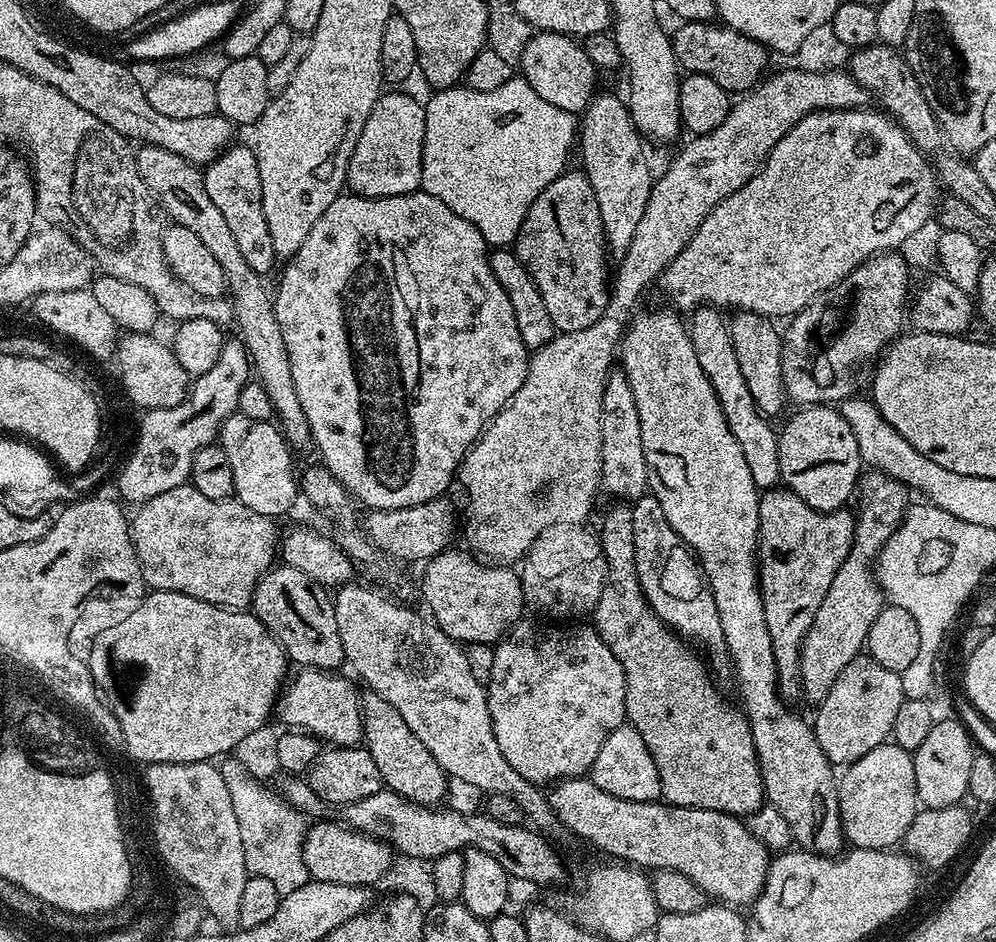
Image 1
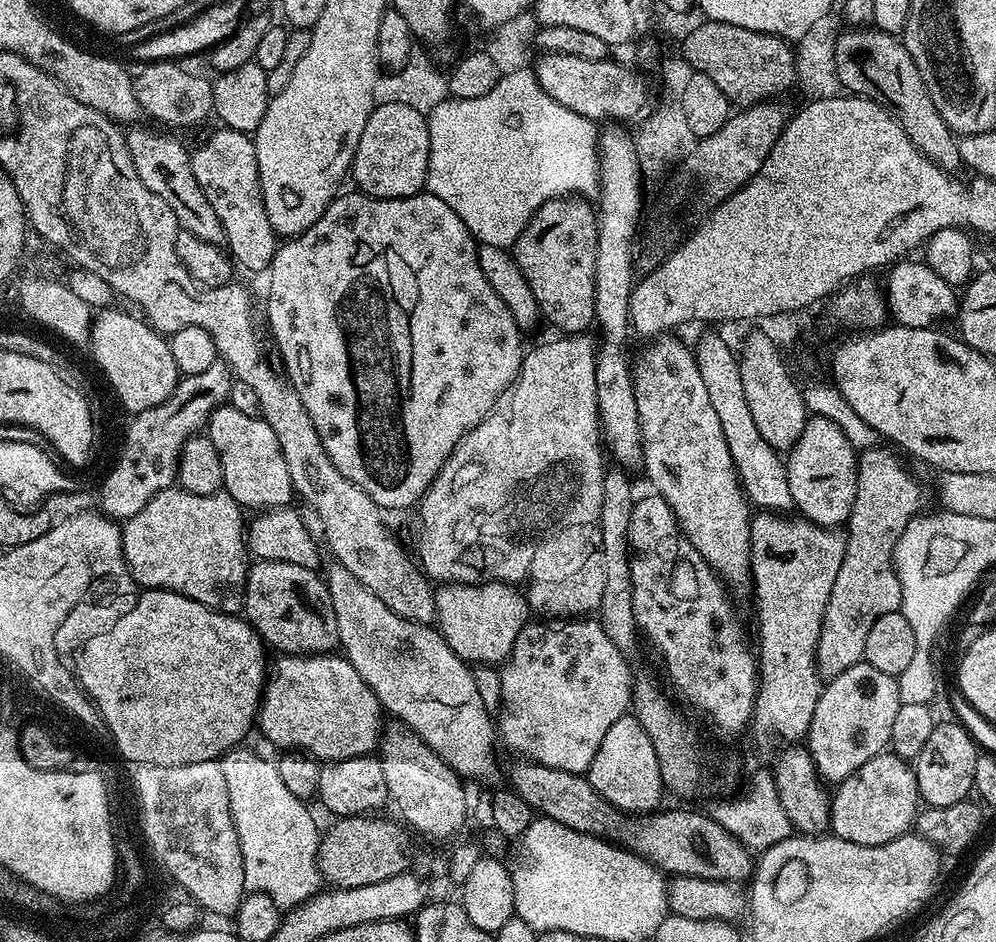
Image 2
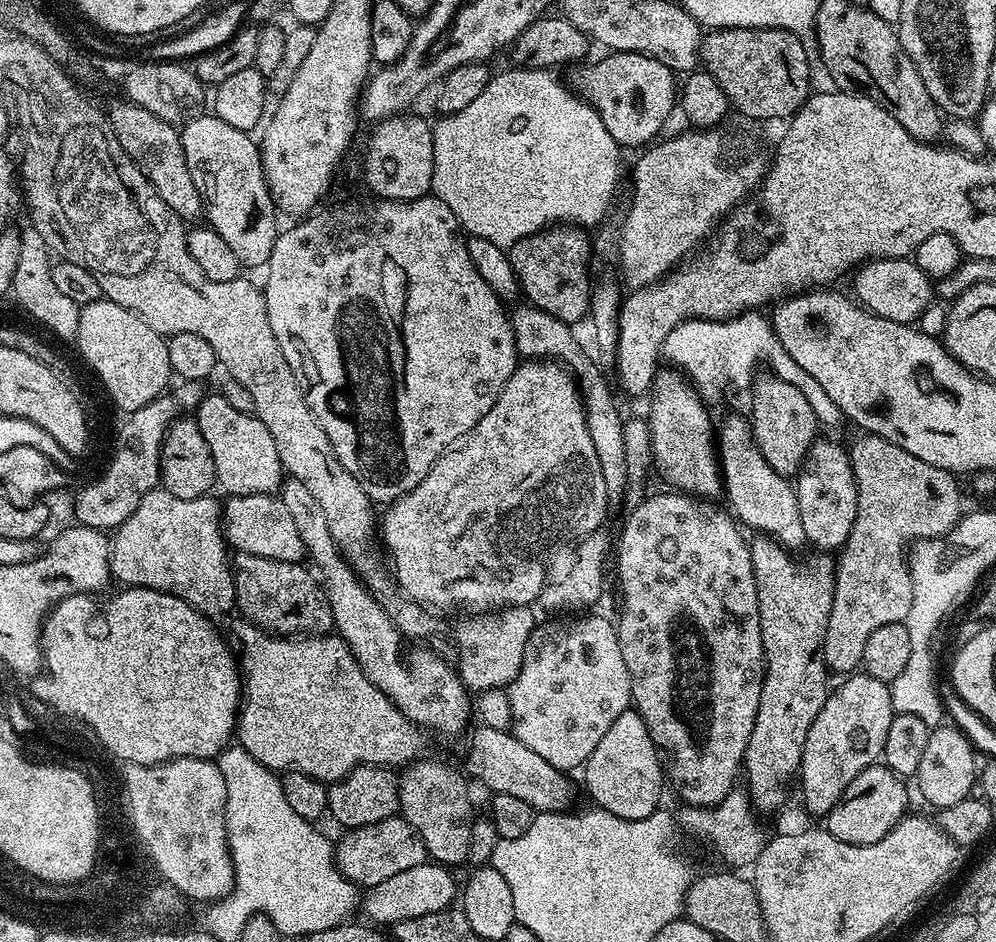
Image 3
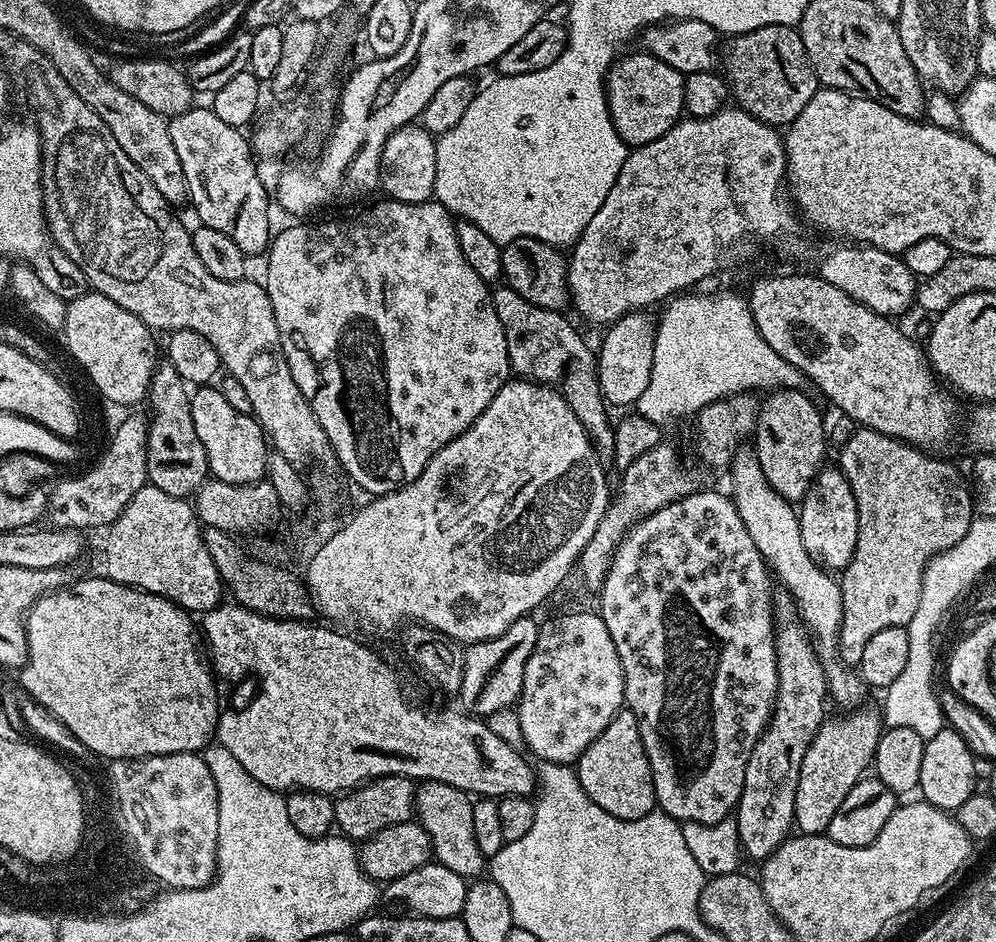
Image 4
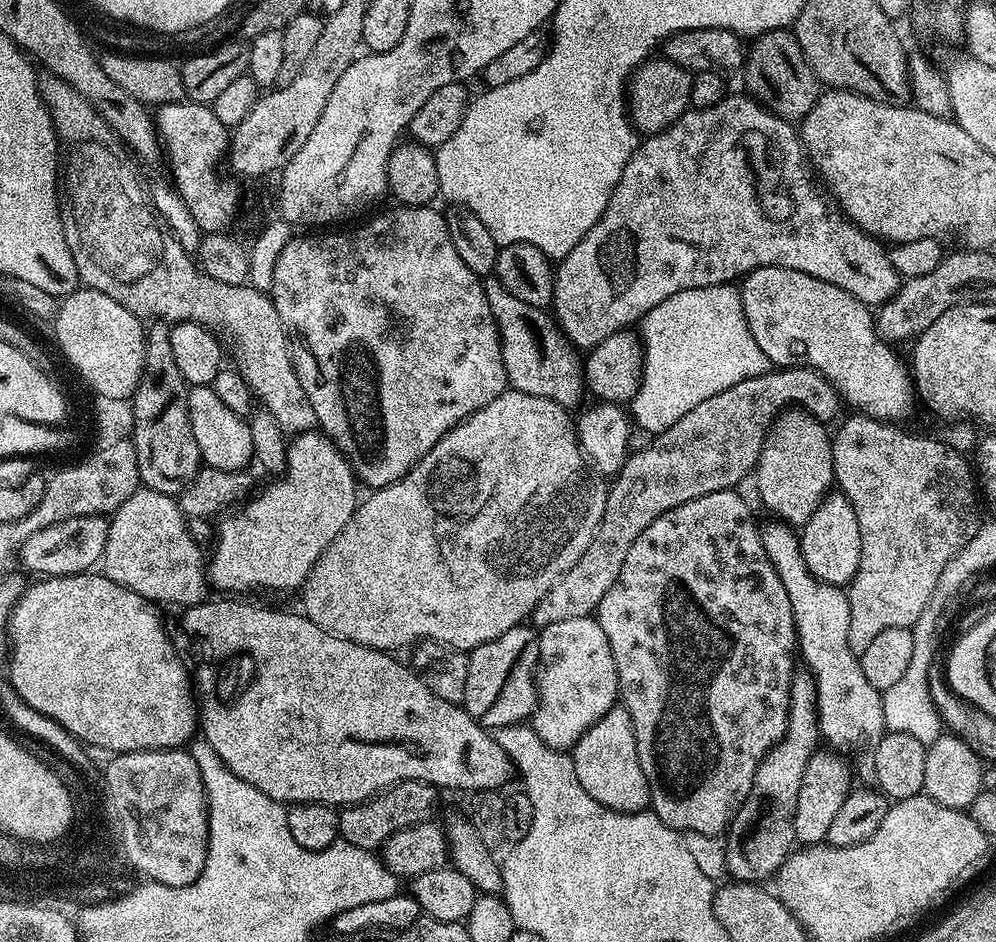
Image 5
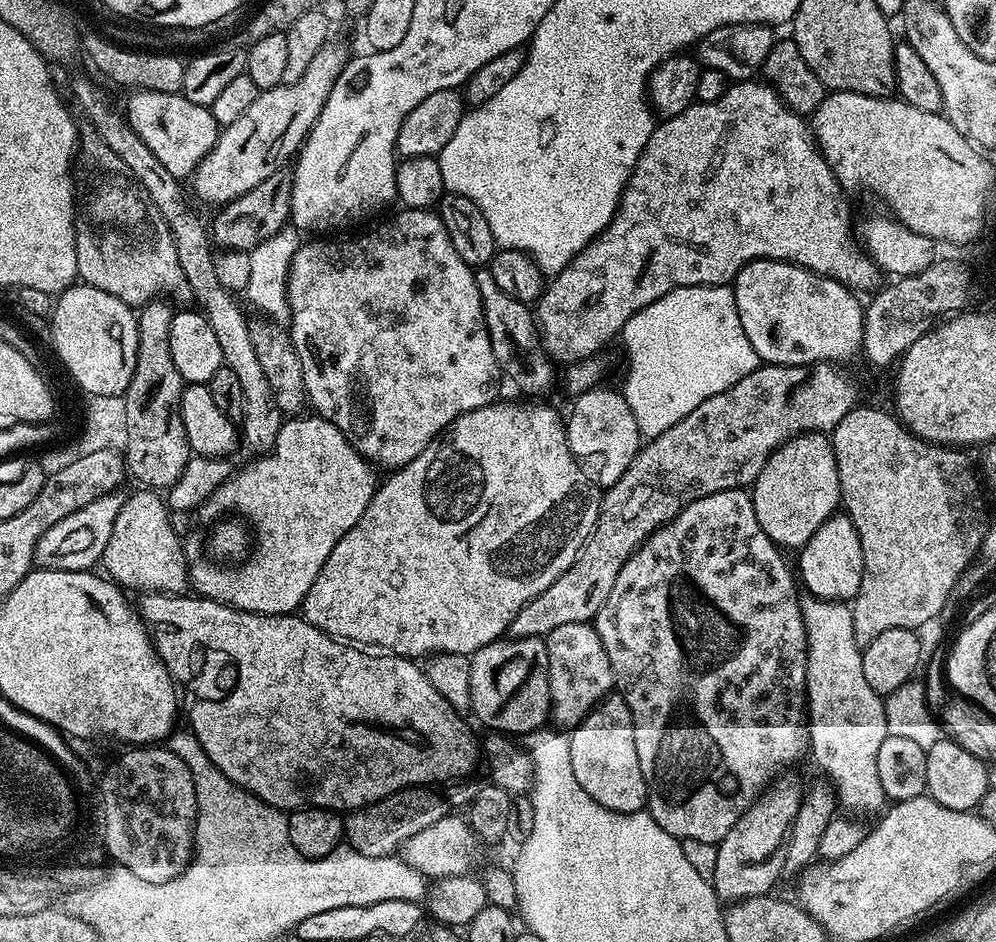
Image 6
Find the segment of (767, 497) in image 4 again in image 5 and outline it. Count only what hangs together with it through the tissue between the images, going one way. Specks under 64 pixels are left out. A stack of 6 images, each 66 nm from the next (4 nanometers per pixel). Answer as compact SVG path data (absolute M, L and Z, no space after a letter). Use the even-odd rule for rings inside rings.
M771 522L772 524L763 525L760 528L760 541L762 546L766 550L766 554L770 558L770 562L774 566L774 570L780 578L782 578L782 584L786 586L786 592L790 594L790 604L792 606L792 613L794 614L794 620L796 622L796 636L798 639L798 652L808 665L806 665L807 671L810 673L813 682L816 684L816 720L820 723L820 735L824 740L828 739L833 749L841 750L840 748L852 748L855 744L864 744L869 742L875 742L884 735L886 729L884 727L884 697L881 689L870 686L870 681L867 680L866 674L862 674L862 666L858 659L858 653L850 648L848 643L850 642L850 602L848 601L847 591L841 590L832 584L823 584L820 580L815 580L810 574L806 562L802 558L800 553L800 541L797 533L793 531L791 527L781 526L779 523Z

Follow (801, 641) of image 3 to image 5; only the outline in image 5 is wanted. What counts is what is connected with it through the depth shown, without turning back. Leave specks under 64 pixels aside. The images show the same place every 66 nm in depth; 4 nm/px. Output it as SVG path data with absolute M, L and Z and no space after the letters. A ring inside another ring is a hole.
M800 670L793 675L790 686L786 739L764 755L752 783L752 792L726 832L724 866L733 881L764 882L767 876L775 877L793 851L796 835L792 823L798 806L798 790L802 790L802 774L813 752L817 751L816 740L820 737L820 723L816 720L816 684L807 671Z

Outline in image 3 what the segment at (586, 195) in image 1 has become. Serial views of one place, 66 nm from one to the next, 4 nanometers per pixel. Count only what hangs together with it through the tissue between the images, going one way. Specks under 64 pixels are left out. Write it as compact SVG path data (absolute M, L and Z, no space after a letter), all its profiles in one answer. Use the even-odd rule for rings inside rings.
M549 226L507 249L523 299L569 326L589 315L588 236L584 232L580 226Z

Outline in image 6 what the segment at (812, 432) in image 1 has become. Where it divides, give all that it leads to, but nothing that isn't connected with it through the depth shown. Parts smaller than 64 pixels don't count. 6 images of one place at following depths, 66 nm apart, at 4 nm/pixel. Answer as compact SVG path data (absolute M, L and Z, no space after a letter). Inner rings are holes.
M847 514L832 516L818 530L814 530L812 537L799 549L800 572L798 568L798 580L801 585L808 587L807 595L817 600L833 600L835 602L851 602L855 600L858 590L862 586L862 574L864 563L862 562L862 542L852 525L852 519Z

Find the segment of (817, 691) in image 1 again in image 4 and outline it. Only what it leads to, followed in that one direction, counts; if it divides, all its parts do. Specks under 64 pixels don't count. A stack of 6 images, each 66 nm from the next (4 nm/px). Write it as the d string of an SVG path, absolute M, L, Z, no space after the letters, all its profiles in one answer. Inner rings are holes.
M857 427L856 433L840 448L840 473L850 482L858 506L858 542L854 558L839 573L842 590L842 626L838 634L840 660L849 666L859 665L866 642L887 628L907 626L918 610L922 578L934 556L962 542L974 519L973 494L969 481L948 460L929 454L915 444L895 440L878 430Z

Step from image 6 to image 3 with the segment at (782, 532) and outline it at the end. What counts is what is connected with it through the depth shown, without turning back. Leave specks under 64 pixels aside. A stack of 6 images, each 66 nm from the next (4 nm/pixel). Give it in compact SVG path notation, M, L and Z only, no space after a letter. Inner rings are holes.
M771 374L757 375L751 385L751 392L750 423L754 438L758 442L758 450L762 450L762 458L766 458L766 462L770 462L770 466L778 474L787 478L795 477L818 439L818 423L814 412L797 387L790 386L790 382L782 382Z

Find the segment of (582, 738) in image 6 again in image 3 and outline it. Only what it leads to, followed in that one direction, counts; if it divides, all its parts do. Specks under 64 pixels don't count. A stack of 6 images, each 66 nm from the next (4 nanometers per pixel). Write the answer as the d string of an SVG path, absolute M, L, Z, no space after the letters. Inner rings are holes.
M635 710L618 714L610 730L594 746L594 754L582 766L584 788L592 795L591 803L605 808L623 820L650 818L660 807L660 795L666 792L666 768L661 753L646 730L646 722Z

